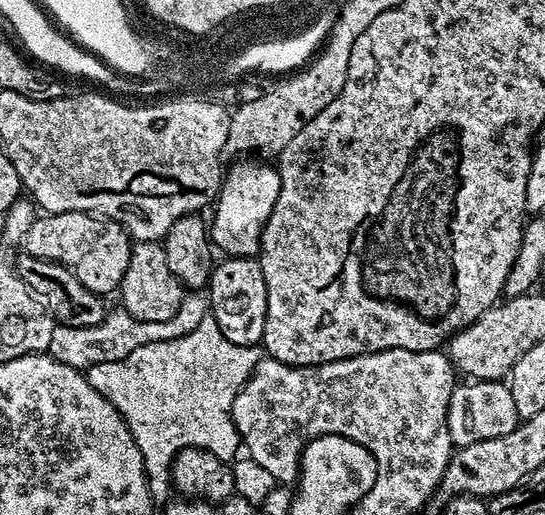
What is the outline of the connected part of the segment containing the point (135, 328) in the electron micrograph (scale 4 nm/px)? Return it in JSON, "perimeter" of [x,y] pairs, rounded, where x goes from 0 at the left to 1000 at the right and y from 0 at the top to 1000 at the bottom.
{"perimeter":[[[363,563],[339,573],[338,590],[327,610],[319,610],[319,617],[305,617],[305,625],[261,625],[226,602],[200,604],[176,633],[121,633],[103,625],[95,633],[86,689],[130,715],[160,718],[180,703],[209,703],[231,695],[240,683],[253,680],[253,672],[275,672],[275,664],[312,664],[319,656],[334,656],[334,649],[363,641],[363,625],[383,619],[383,614],[382,577]]]}

